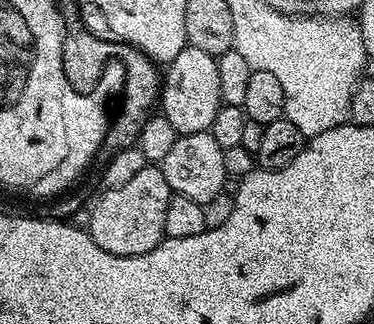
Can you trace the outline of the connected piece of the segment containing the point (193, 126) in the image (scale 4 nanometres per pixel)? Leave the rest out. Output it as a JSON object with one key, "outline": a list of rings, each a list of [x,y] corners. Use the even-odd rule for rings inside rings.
{"outline":[[[186,44],[175,59],[168,62],[163,73],[163,84],[159,94],[159,109],[175,127],[178,135],[183,133],[203,133],[209,130],[215,119],[215,111],[223,104],[220,93],[218,58],[207,55],[207,51],[199,51],[199,47]]]}

